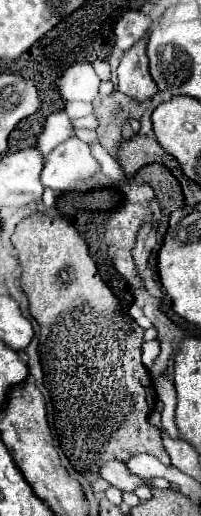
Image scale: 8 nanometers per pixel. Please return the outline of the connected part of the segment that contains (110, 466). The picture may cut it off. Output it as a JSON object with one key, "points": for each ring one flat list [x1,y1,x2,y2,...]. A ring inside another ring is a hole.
{"points":[[108,462,106,466,102,466,100,470,100,476,104,480,108,480,112,486,120,488,122,492,134,492,136,486,154,486,154,488,168,488,170,482,164,480,164,478,140,478,140,476,134,476,122,462]]}

